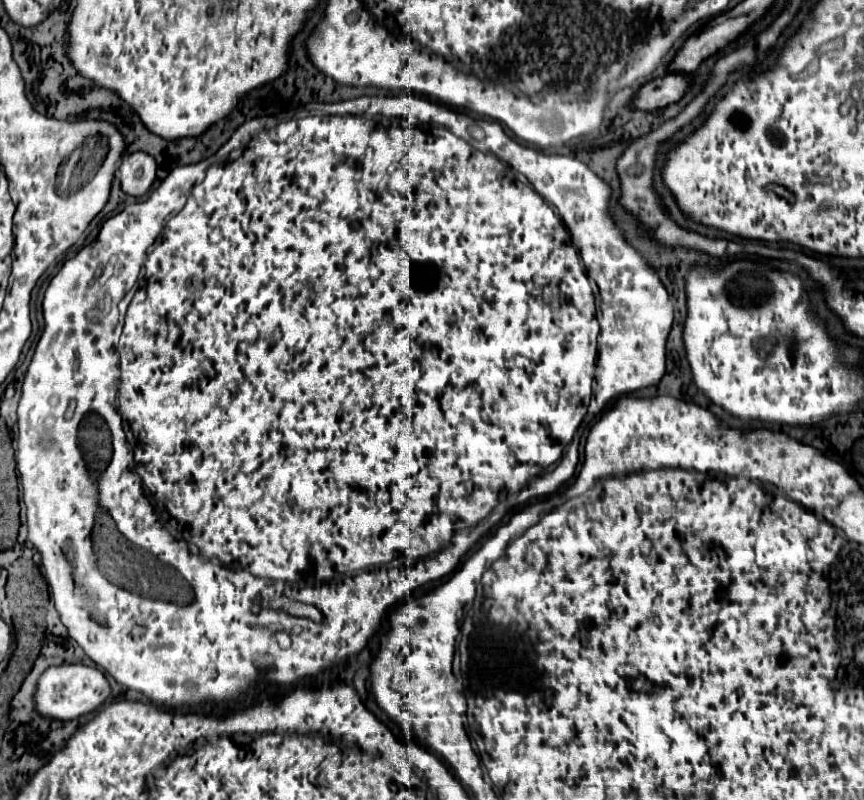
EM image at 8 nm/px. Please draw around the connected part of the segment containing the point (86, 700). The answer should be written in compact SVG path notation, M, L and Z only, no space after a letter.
M59 665L59 667L49 667L39 677L33 701L35 701L35 711L41 717L71 721L75 717L95 711L109 697L109 693L111 693L109 683L99 669L87 665Z

